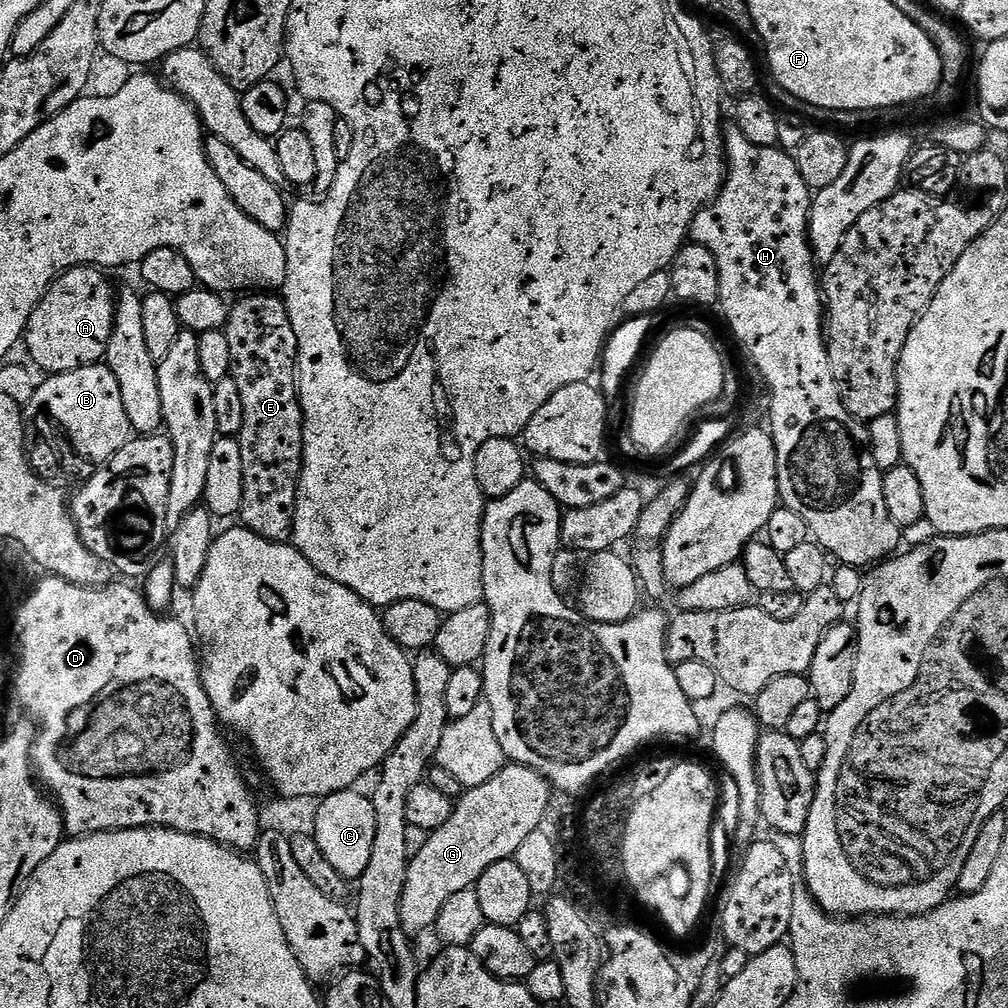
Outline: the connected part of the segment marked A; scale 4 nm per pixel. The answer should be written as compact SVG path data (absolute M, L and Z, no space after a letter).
M95 266L69 268L49 284L47 294L40 300L40 305L30 318L26 333L26 345L28 344L28 352L33 360L31 363L37 369L45 368L45 373L48 374L69 372L82 366L99 364L105 359L108 343L116 326L118 292L117 289L112 289L111 282L104 276L107 275Z

